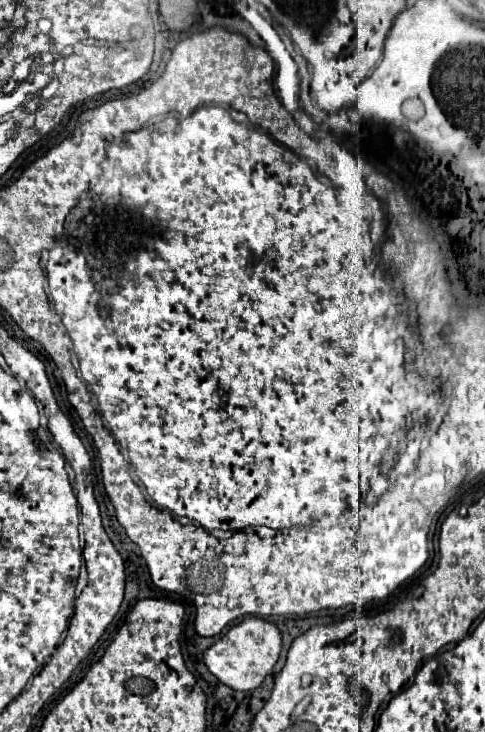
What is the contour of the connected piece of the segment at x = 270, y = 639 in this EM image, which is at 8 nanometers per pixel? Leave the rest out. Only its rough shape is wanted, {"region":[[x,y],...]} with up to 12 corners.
{"region":[[244,618],[204,654],[234,690],[254,690],[282,650],[274,622]]}

